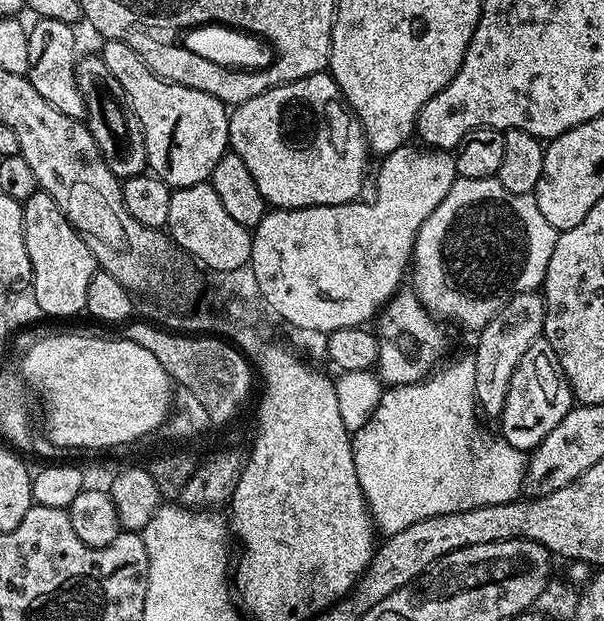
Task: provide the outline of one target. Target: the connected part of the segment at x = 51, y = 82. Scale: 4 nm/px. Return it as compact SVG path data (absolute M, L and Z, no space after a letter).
M41 17L33 20L28 31L28 73L26 78L36 85L36 93L48 101L48 105L56 105L60 113L73 119L82 119L86 113L84 97L76 85L76 65L80 51L74 48L74 30L71 24L55 19Z

